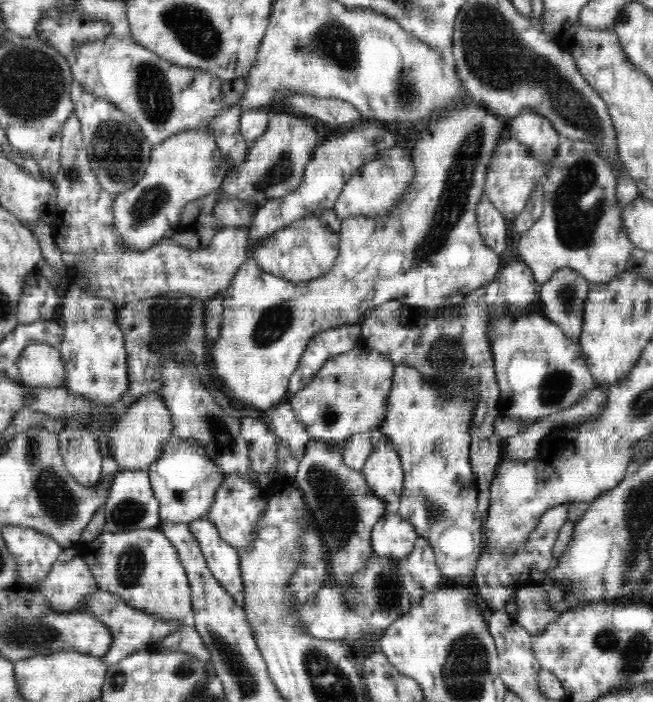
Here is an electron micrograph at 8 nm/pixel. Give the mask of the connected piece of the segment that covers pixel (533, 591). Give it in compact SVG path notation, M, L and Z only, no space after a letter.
M538 584L520 589L516 592L513 600L518 605L515 620L520 626L524 626L531 635L544 630L544 627L555 621L560 614L560 612L549 609L547 594Z

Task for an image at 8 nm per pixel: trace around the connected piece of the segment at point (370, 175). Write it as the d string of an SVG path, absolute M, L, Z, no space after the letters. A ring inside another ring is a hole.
M398 146L380 150L375 160L362 166L346 182L333 207L336 215L341 220L353 216L385 217L402 200L414 181L414 164L409 154L409 149Z

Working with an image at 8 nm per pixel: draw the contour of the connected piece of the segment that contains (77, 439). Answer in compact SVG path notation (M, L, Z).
M66 426L58 434L59 451L67 471L84 487L101 480L103 456L97 436L84 428Z

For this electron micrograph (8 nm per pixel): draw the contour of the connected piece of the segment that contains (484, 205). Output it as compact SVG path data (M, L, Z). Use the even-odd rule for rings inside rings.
M486 194L476 206L476 218L482 241L496 254L502 254L508 242L508 222L500 216L499 210L490 203Z

